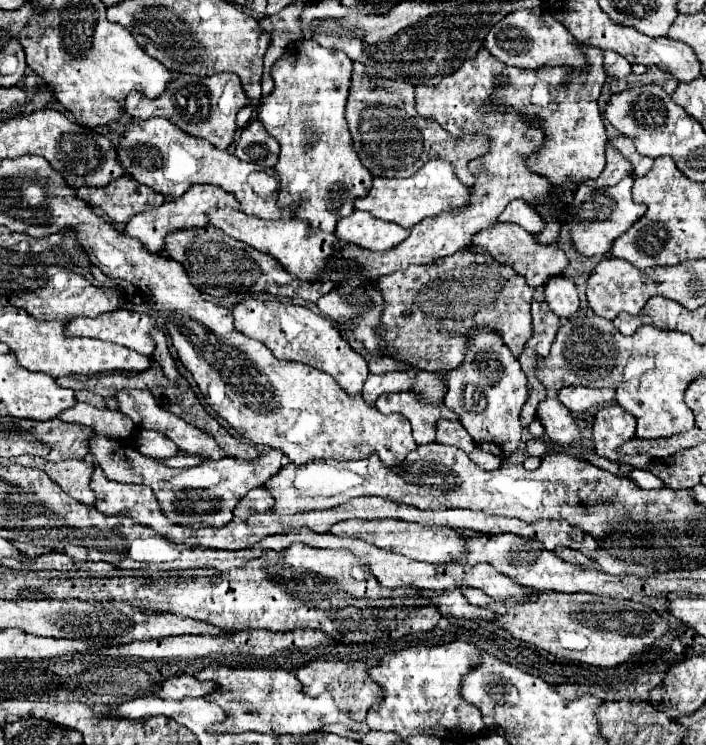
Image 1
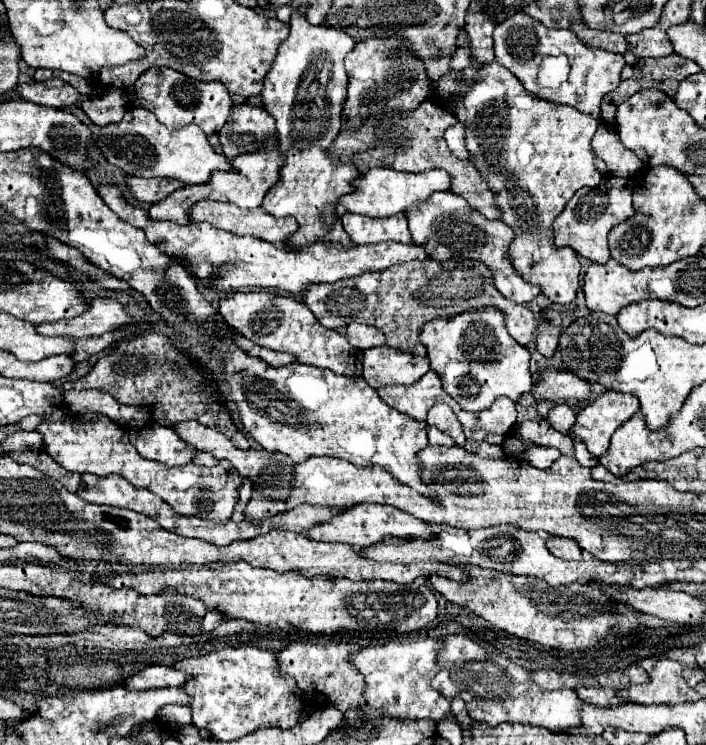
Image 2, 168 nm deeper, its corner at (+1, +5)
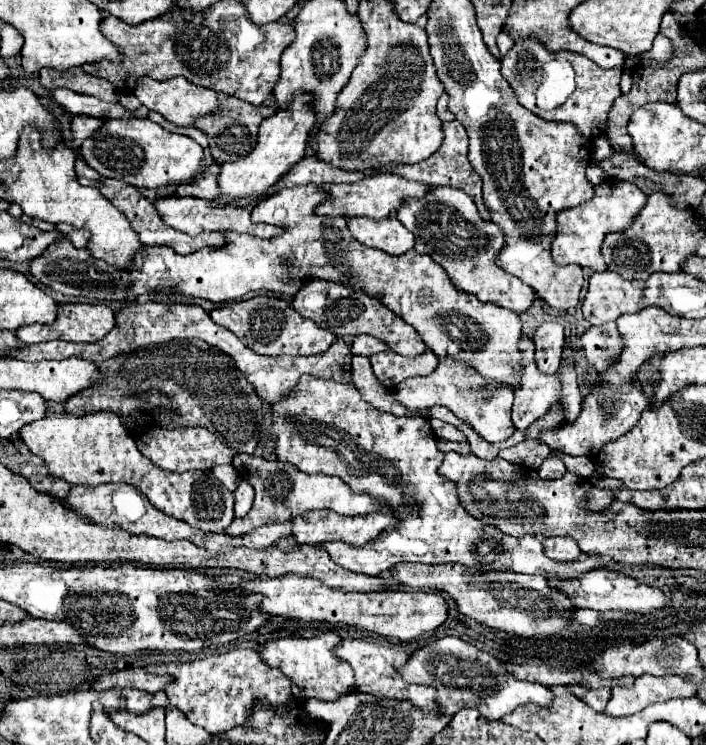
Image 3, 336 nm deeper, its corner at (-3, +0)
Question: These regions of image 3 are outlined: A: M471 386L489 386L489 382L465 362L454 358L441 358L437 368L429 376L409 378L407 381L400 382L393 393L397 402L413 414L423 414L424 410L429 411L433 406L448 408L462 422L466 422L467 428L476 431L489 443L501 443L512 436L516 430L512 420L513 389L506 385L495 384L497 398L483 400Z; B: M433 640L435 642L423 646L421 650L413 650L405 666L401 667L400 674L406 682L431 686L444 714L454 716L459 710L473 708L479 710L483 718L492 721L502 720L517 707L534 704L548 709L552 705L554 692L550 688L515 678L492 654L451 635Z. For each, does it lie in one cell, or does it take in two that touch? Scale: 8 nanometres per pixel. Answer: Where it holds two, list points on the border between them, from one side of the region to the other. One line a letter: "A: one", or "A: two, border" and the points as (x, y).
A: one
B: one

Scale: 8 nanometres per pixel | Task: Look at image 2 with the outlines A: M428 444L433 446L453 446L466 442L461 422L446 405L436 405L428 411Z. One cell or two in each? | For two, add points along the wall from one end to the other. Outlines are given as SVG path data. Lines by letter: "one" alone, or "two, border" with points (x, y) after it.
A: two, border (428, 426), (436, 426), (446, 432), (454, 440), (455, 444)

